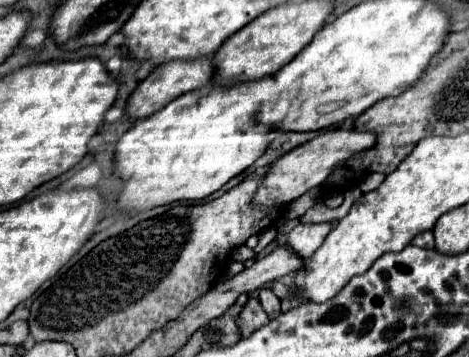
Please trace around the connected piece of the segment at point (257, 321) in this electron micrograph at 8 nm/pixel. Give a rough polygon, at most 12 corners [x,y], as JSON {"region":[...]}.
{"region":[[251,297],[243,307],[237,323],[241,335],[269,323],[261,303]]}

